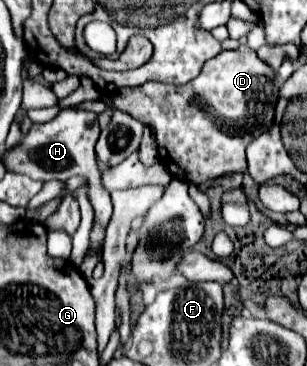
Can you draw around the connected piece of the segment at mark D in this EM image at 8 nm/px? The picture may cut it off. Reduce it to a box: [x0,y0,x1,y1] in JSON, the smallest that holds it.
[112,45,278,185]

